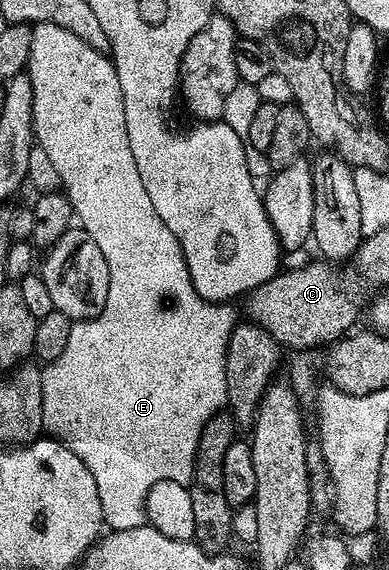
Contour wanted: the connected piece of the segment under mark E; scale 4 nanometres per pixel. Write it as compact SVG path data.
M36 23L31 35L31 55L27 72L31 79L33 92L33 135L36 144L47 151L55 171L59 171L59 179L63 192L73 204L73 211L80 228L85 230L91 239L103 251L103 259L107 259L109 272L109 290L107 303L103 311L94 321L74 321L71 327L71 336L67 338L67 348L59 359L48 362L44 366L41 378L43 379L43 419L44 432L48 436L61 441L91 471L91 479L95 479L95 491L99 491L101 504L101 520L110 530L131 531L135 527L146 524L145 496L160 481L174 481L188 486L193 479L193 464L197 458L197 448L203 427L216 413L222 412L227 401L227 343L235 324L233 305L229 303L210 303L197 294L191 283L191 275L187 271L185 256L181 250L179 239L167 231L167 223L159 219L151 198L147 195L147 187L143 187L143 179L139 179L139 167L135 167L135 155L131 155L131 139L127 139L127 119L123 115L123 91L119 87L119 75L112 60L102 50L91 47L79 39L79 35L71 35L67 27L59 27L55 23Z

